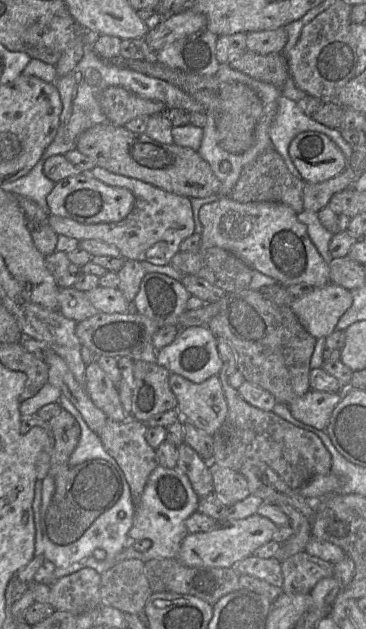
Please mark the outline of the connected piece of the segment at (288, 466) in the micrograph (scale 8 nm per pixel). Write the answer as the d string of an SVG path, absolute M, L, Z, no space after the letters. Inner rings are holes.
M217 338L217 348L222 360L218 376L228 413L223 424L213 434L211 462L240 471L245 460L262 461L295 491L299 491L315 476L331 472L332 456L316 434L293 425L273 411L264 411L250 405L241 397L238 390L229 384L230 375L237 370L234 351L223 338Z

